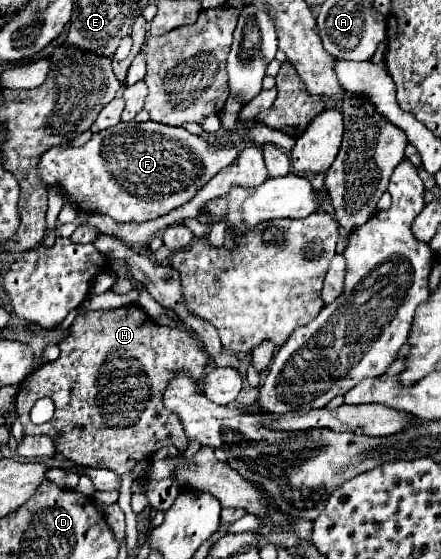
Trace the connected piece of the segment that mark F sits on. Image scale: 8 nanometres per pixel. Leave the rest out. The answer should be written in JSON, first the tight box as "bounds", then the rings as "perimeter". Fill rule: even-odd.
{"bounds":[38,122,238,224],"perimeter":[[[120,122],[102,132],[96,132],[84,146],[54,146],[42,154],[38,162],[38,176],[42,186],[58,186],[58,190],[76,204],[80,212],[86,214],[106,214],[120,224],[126,222],[144,222],[154,220],[170,210],[192,200],[198,190],[202,190],[214,174],[226,168],[232,158],[238,156],[236,148],[222,150],[214,144],[208,144],[200,136],[190,134],[184,128],[172,128],[158,122]]]}

